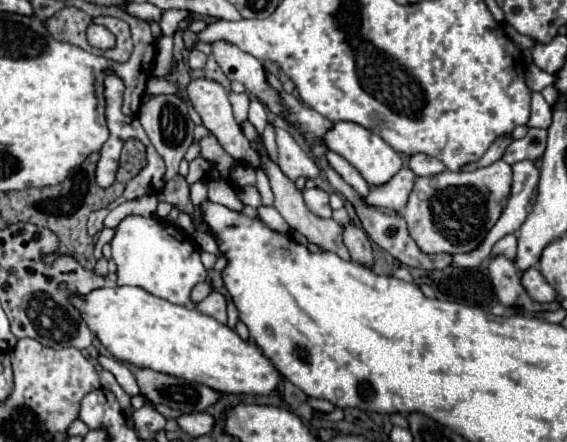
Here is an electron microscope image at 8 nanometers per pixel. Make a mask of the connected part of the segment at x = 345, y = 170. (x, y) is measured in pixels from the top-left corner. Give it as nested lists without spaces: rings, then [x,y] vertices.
[[[333,151],[327,153],[327,159],[329,159],[329,165],[331,165],[359,195],[365,197],[365,195],[369,193],[367,181],[363,179],[363,175],[361,175],[349,161],[345,161],[341,155],[337,155],[337,153],[333,153]]]

